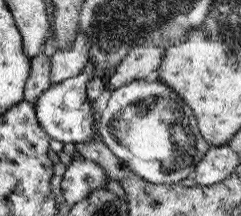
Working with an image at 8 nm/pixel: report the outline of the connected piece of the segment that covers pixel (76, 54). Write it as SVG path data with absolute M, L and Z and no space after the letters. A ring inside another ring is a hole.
M79 27L71 47L68 50L57 50L52 55L51 84L68 80L81 73L90 59L86 43L88 39Z

